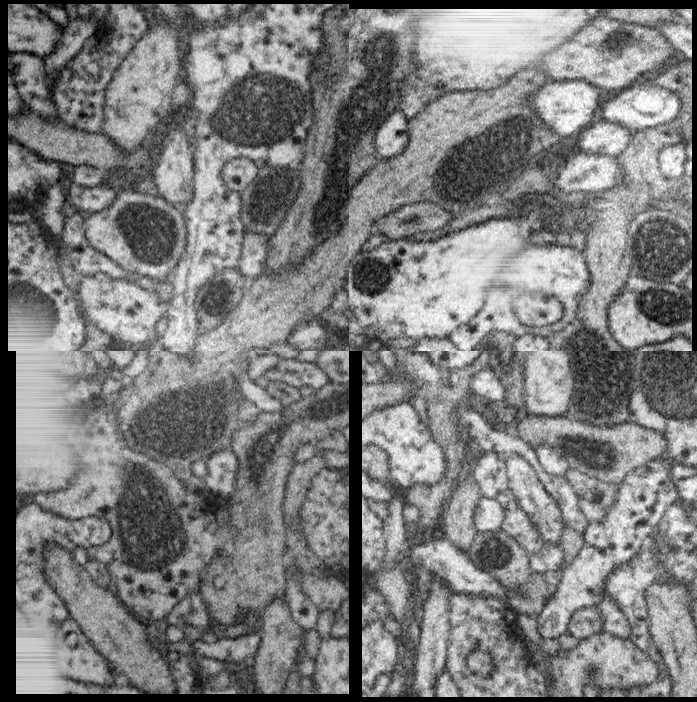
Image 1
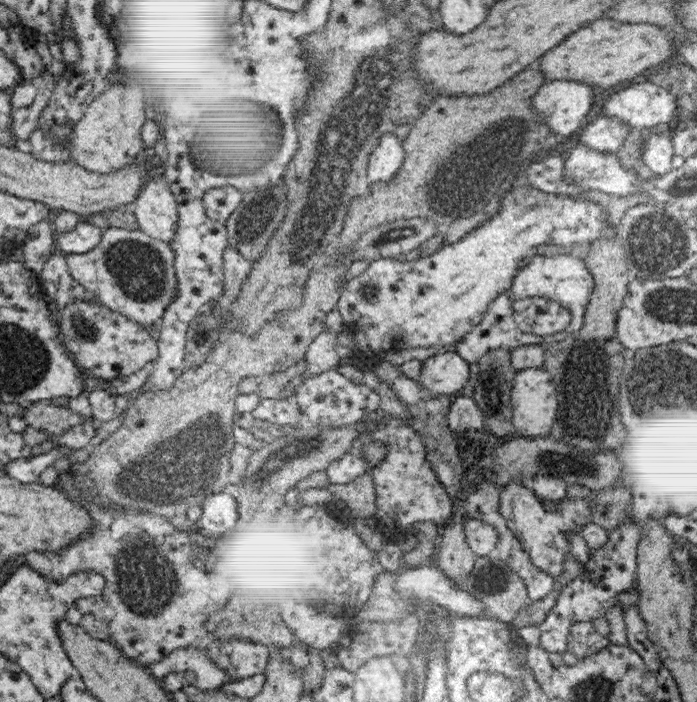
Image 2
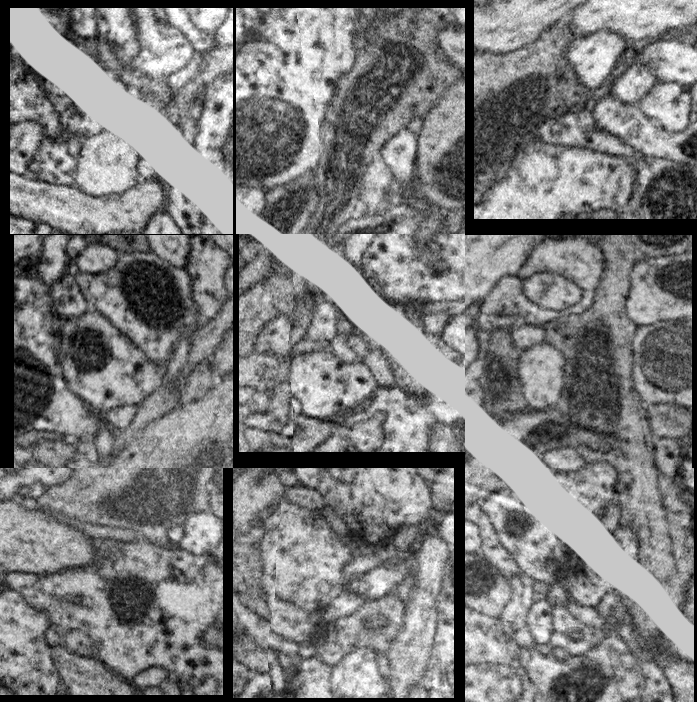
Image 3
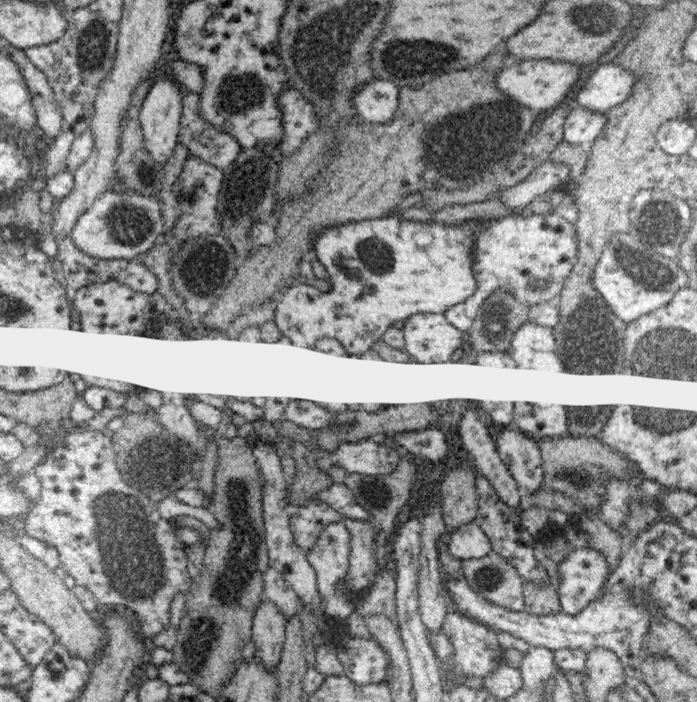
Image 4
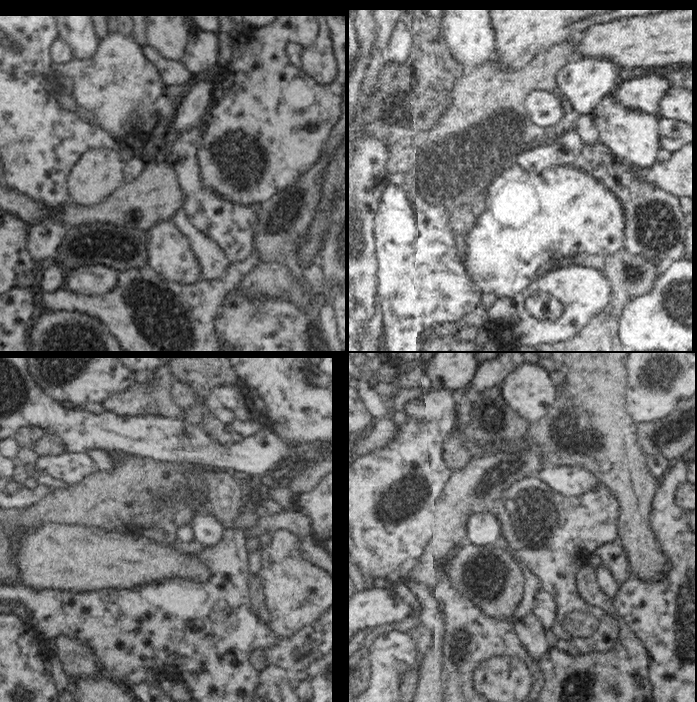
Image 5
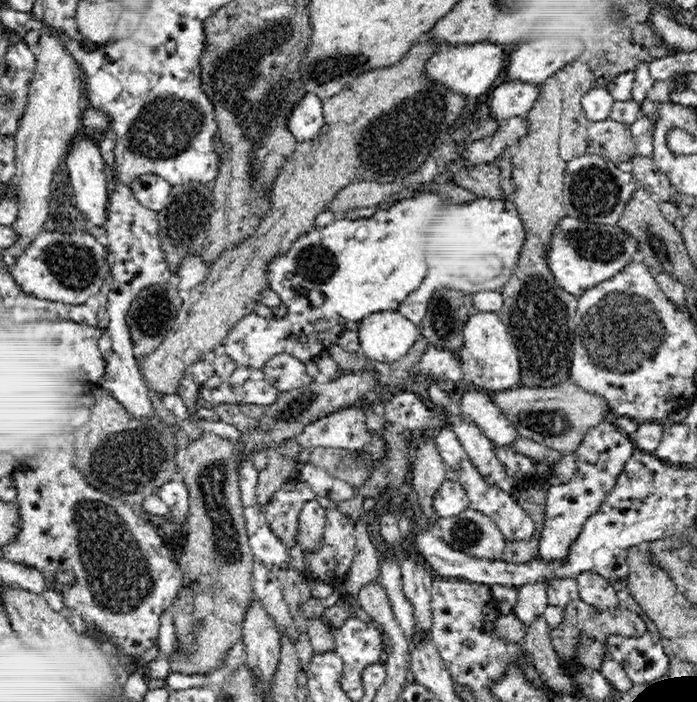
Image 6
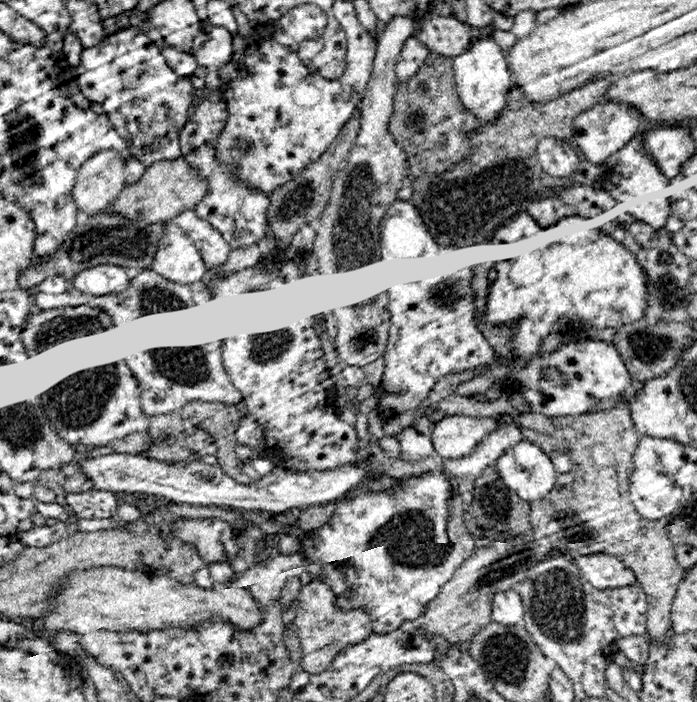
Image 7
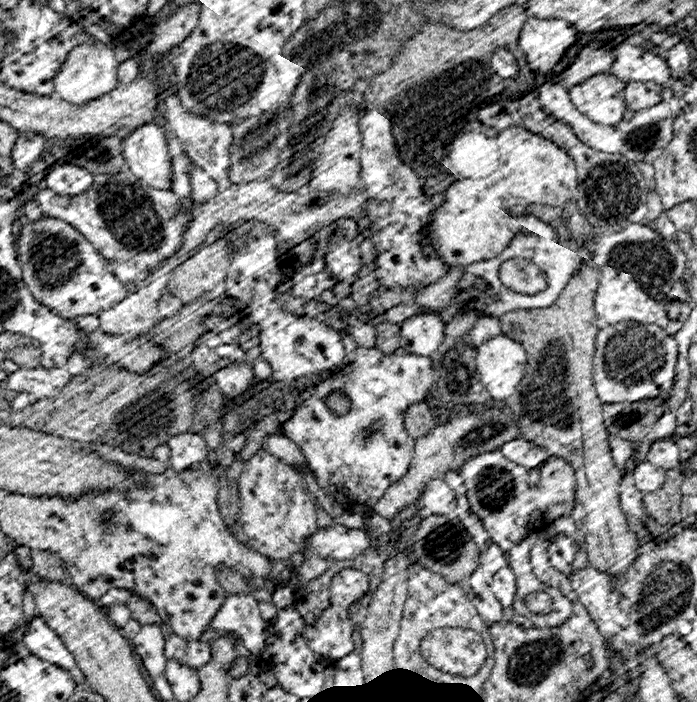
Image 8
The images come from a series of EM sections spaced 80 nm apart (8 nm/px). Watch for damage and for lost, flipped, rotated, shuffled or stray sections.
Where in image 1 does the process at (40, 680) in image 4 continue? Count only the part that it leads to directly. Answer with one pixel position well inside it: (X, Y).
(73, 656)

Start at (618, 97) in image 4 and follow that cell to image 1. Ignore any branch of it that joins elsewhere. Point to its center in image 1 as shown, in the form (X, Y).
(644, 106)

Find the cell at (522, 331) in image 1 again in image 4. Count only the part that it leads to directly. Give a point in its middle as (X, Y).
(512, 253)

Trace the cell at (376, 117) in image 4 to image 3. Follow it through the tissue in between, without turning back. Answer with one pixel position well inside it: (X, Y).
(400, 152)

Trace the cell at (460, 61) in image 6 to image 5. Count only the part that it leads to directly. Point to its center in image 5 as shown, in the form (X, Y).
(585, 81)

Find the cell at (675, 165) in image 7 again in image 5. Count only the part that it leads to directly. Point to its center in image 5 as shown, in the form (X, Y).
(644, 93)

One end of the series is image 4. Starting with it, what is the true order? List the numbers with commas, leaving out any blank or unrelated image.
4, 6, 1, 2, 3, 8, 5, 7

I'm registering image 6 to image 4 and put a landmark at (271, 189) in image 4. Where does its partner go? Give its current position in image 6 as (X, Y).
(205, 226)

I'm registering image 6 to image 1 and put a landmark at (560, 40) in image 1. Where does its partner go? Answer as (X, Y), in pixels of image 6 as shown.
(463, 1)

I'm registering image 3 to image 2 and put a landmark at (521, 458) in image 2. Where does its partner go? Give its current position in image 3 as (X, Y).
(529, 429)

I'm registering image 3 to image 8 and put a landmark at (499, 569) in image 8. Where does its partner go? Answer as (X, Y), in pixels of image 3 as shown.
(531, 603)

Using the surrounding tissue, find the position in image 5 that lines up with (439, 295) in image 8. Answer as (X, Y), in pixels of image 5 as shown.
(461, 332)

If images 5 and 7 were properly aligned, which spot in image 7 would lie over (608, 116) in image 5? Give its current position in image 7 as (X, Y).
(619, 175)

